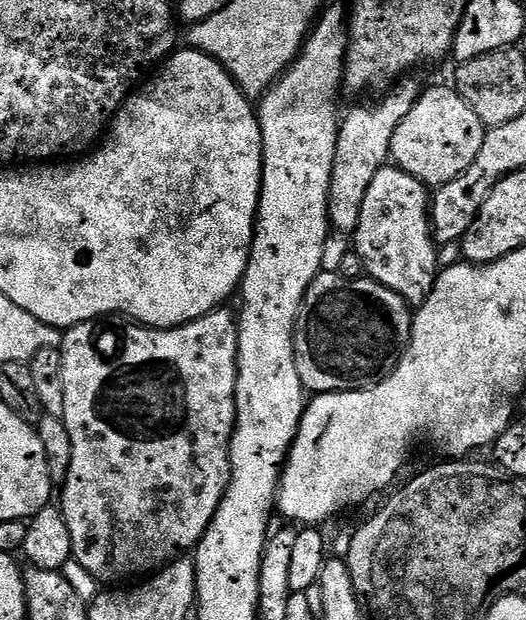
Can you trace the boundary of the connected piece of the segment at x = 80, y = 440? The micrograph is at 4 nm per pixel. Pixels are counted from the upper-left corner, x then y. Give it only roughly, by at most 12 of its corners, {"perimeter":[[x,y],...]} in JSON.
{"perimeter":[[238,319],[63,332],[58,506],[100,585],[206,533]]}

